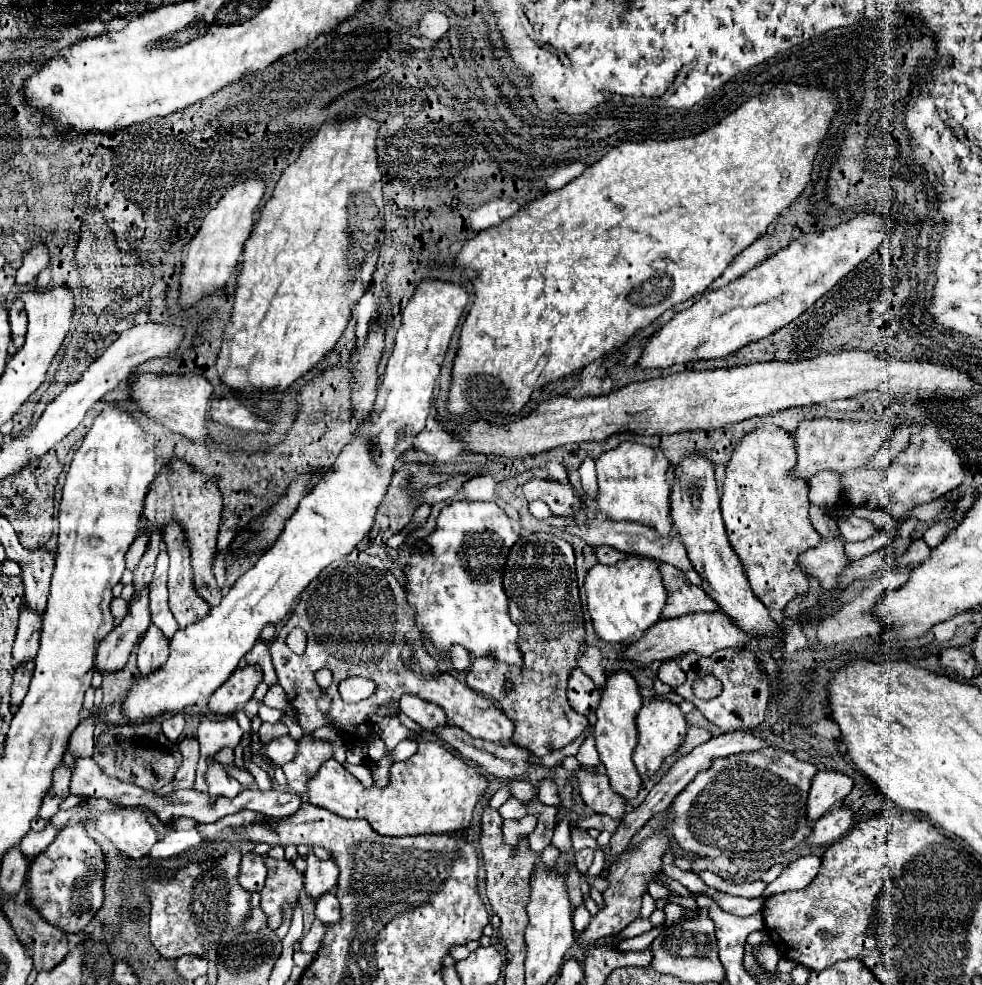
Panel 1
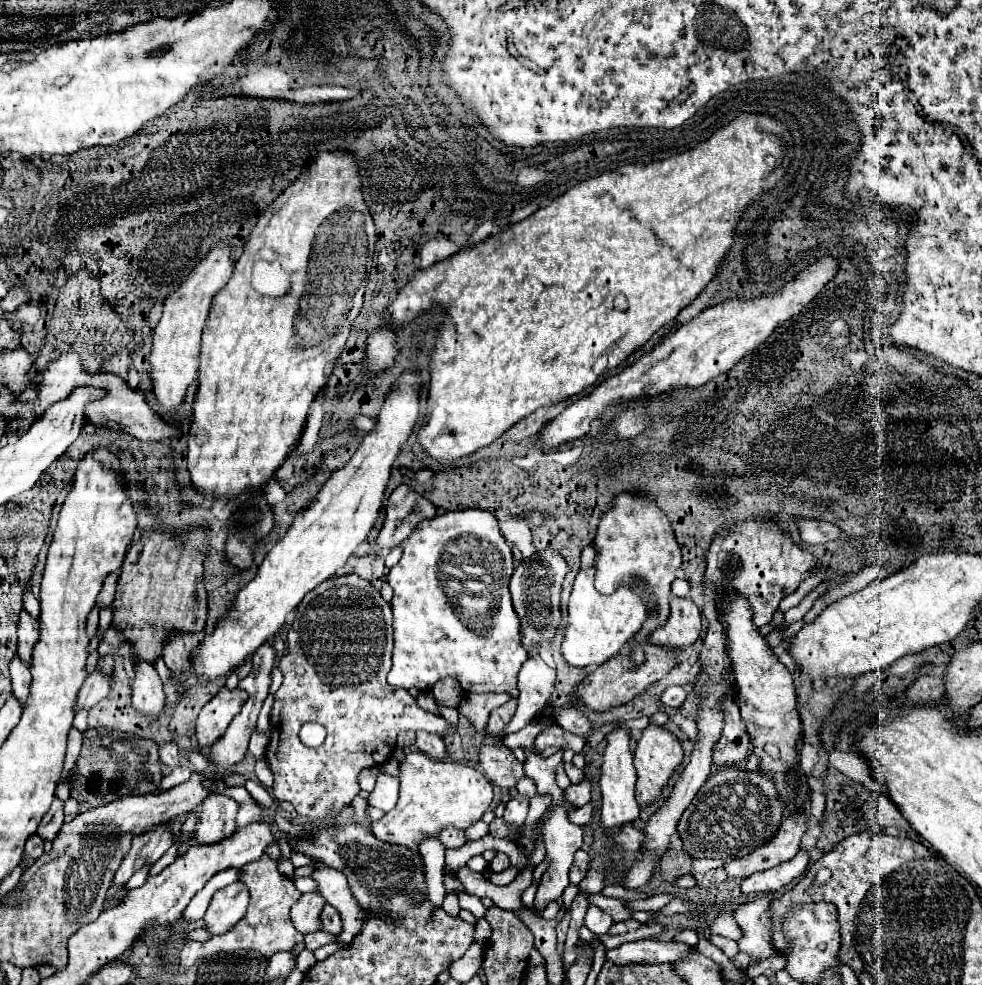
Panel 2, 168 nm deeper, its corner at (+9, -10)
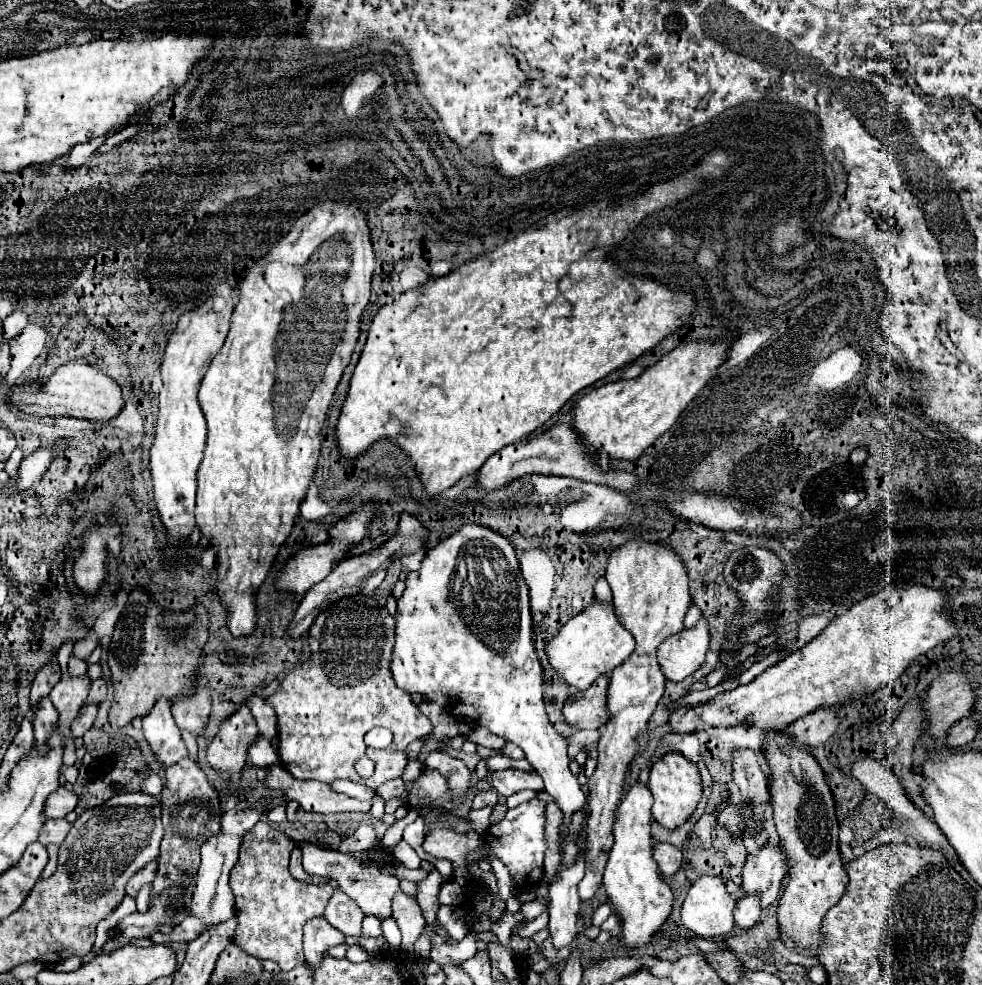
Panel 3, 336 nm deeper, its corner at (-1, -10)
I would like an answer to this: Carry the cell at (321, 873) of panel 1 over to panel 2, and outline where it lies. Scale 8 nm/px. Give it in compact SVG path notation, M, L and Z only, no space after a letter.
M320 892L302 894L298 898L298 902L292 906L292 922L294 922L296 930L300 930L302 934L320 930L322 928L320 912L322 912L324 904L326 904L326 900Z

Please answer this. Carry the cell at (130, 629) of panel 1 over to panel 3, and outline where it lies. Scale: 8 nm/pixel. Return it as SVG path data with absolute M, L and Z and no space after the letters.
M88 704L88 706L80 708L76 720L72 722L72 736L74 738L82 738L86 734L86 730L92 728L92 722L96 718L96 712L98 712L98 708L94 704Z

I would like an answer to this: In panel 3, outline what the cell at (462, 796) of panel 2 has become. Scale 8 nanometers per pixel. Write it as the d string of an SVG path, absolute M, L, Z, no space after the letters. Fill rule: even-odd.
M422 772L420 778L416 780L416 784L406 786L406 788L410 792L410 808L420 804L420 814L426 808L426 804L430 804L432 800L436 800L448 792L446 778L438 772ZM418 798L422 798L422 800L418 800Z

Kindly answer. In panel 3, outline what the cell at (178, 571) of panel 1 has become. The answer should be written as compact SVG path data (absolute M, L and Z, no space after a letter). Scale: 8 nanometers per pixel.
M200 676L200 682L196 686L196 692L190 696L184 696L172 704L172 716L178 728L192 732L194 736L200 736L208 724L210 718L210 696L206 692L208 680Z

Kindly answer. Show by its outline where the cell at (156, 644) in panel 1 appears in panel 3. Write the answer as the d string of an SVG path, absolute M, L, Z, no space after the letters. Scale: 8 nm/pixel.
M160 698L150 714L142 720L142 732L150 744L156 762L164 768L176 764L180 758L186 756L184 740L170 714L170 704L166 698Z

